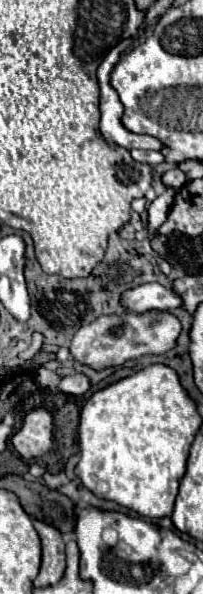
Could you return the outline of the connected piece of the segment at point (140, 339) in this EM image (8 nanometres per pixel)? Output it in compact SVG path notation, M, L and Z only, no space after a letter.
M147 311L147 313L123 313L99 317L93 323L81 327L71 341L71 355L75 361L91 365L93 369L105 369L111 365L123 365L129 359L141 355L161 355L175 347L175 339L181 331L181 323L167 311Z

